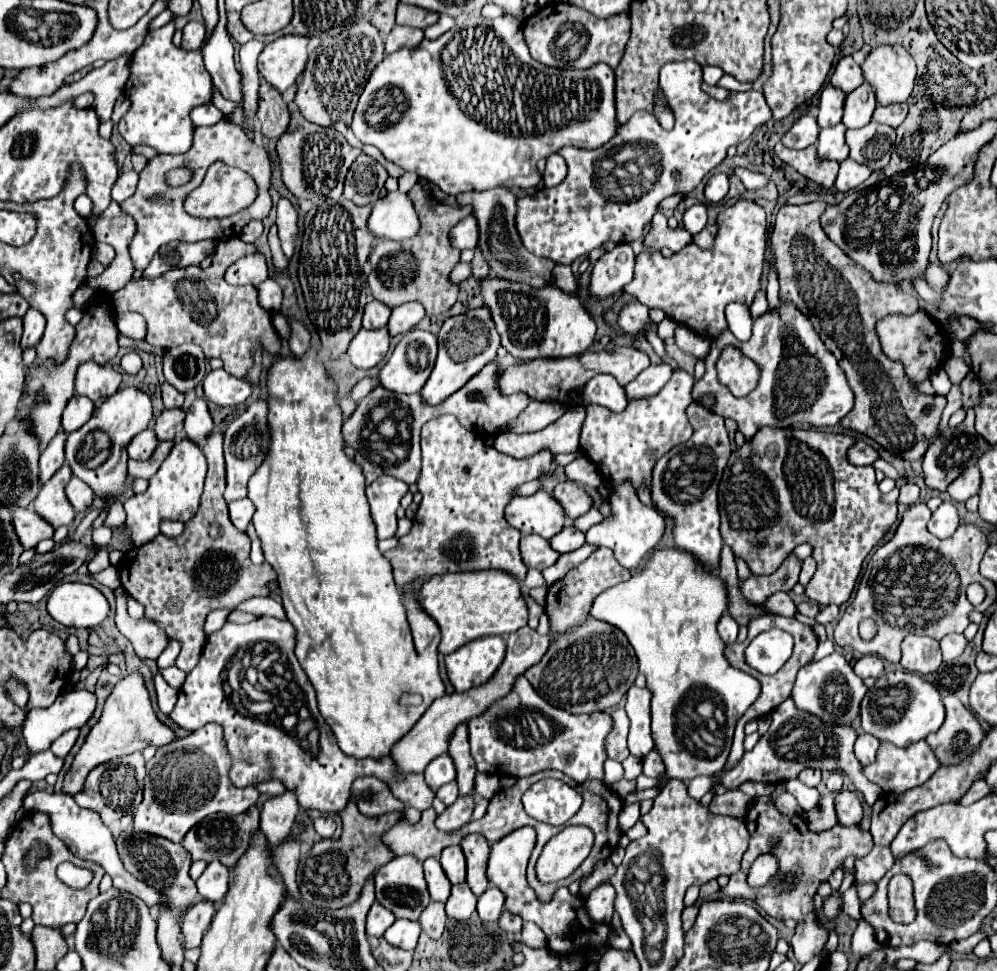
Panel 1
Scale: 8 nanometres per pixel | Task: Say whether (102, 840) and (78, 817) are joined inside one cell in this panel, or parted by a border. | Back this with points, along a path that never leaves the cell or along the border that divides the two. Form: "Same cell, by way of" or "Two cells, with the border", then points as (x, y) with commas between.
Same cell, by way of (88, 831)

